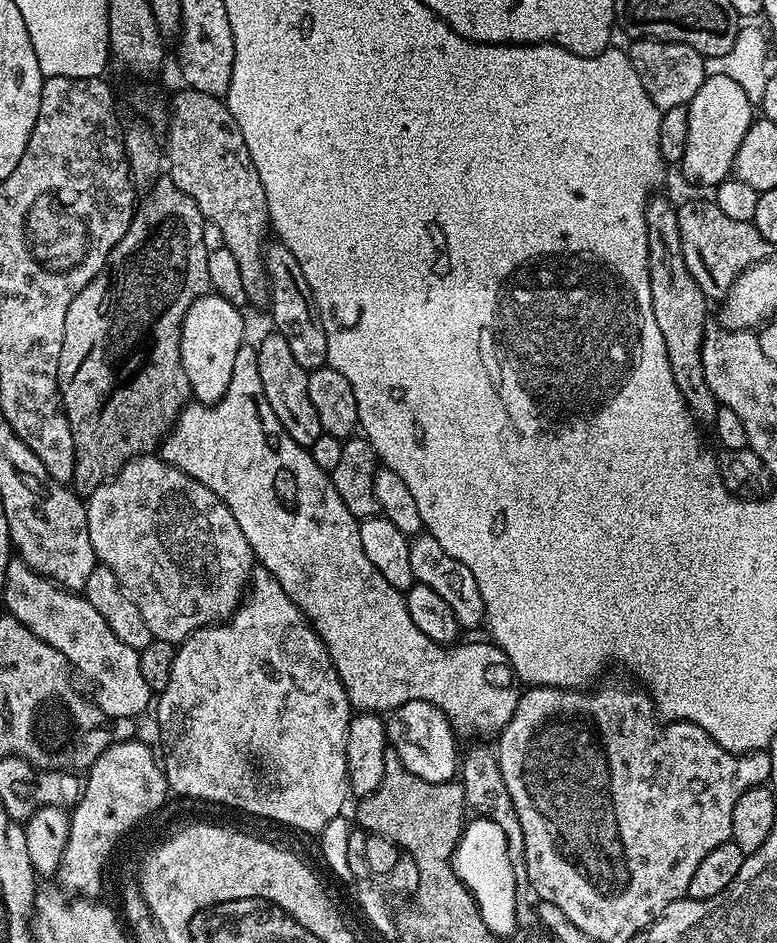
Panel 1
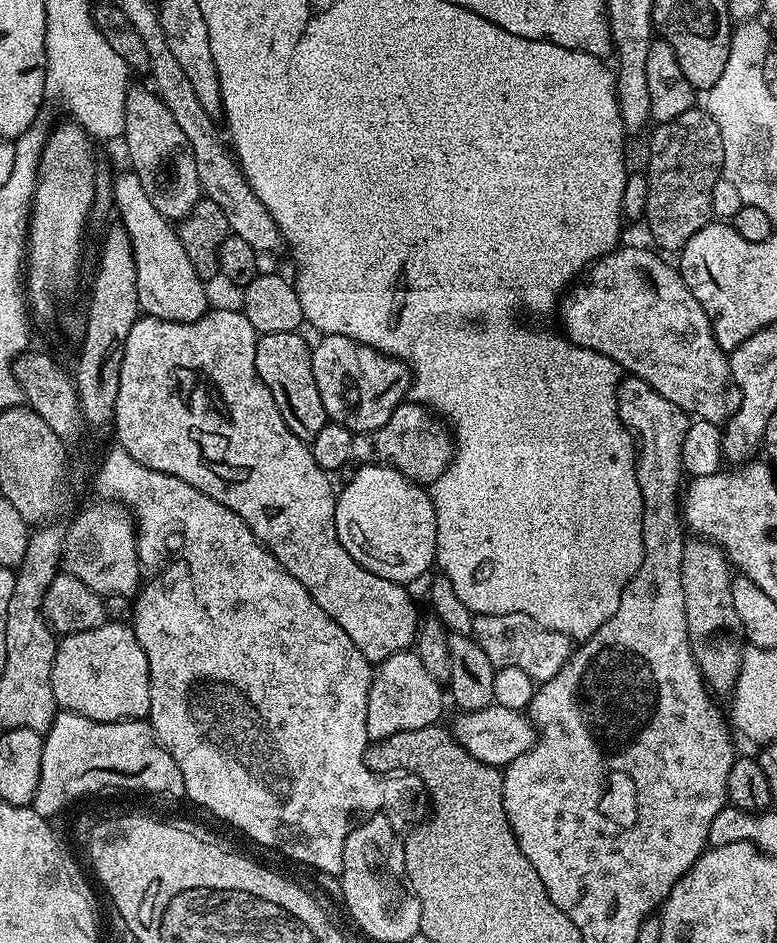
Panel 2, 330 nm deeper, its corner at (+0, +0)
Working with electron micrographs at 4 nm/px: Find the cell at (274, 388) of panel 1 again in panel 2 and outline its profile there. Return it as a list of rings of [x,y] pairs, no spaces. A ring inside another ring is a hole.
[[[299,331],[261,335],[256,342],[254,366],[258,370],[258,378],[266,382],[266,390],[274,394],[274,403],[286,426],[290,426],[300,440],[311,442],[329,419],[322,406],[322,398],[318,398],[318,382],[314,382],[312,348],[300,335]]]

